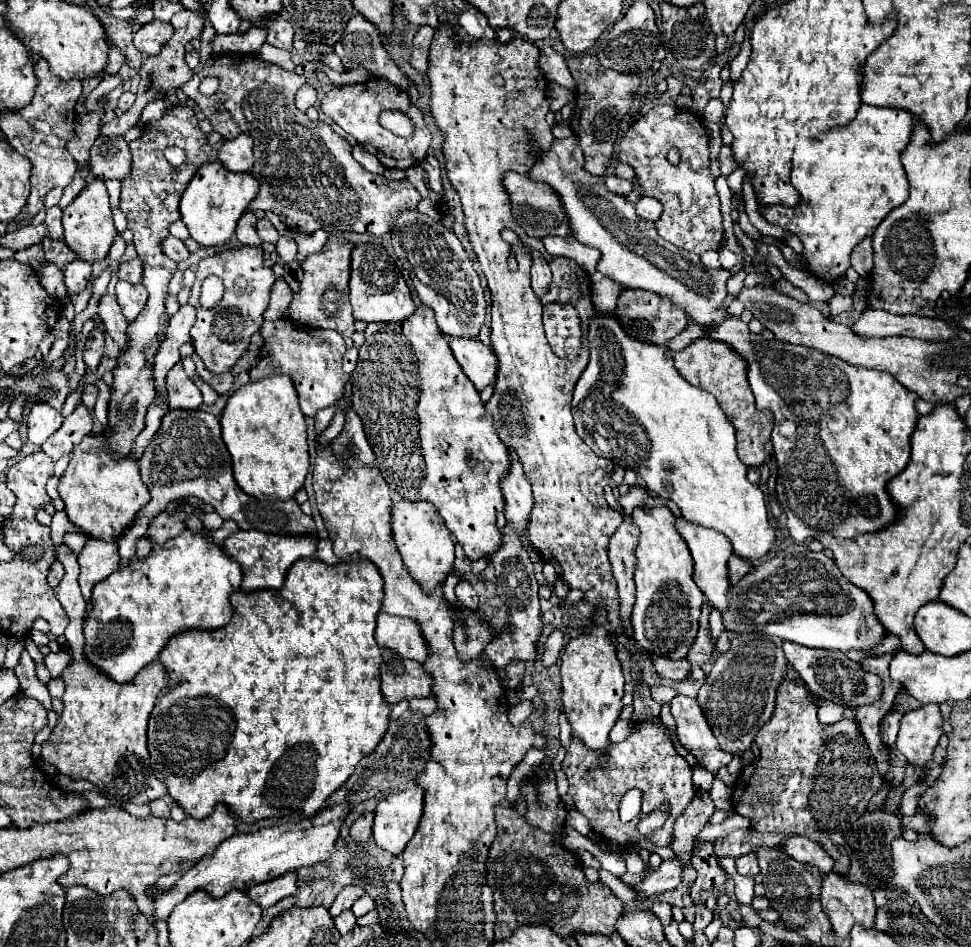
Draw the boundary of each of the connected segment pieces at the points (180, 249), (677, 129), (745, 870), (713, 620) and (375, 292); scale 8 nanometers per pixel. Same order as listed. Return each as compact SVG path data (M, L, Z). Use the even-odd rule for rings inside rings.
M171 235L163 241L163 253L165 253L169 259L173 259L175 263L187 261L187 257L189 257L189 249L185 247L185 243L183 243L181 239L171 237Z
M657 105L647 115L643 115L621 141L619 161L629 163L639 183L643 185L643 195L655 197L663 203L663 215L655 221L657 233L673 245L679 245L691 253L703 255L705 251L717 251L723 239L723 217L719 211L719 197L715 191L715 181L709 171L709 149L703 119L687 109L675 105ZM679 147L681 161L671 165L667 161L669 149Z
M751 851L751 853L747 853L747 855L741 855L741 857L737 859L737 873L755 877L755 875L759 875L759 871L761 871L761 869L759 869L757 853L755 853L755 851Z
M711 609L711 615L709 615L709 623L711 623L711 635L713 635L713 643L717 643L717 637L721 635L721 631L725 629L723 627L723 619L721 619L721 613Z
M361 243L351 257L351 305L353 317L365 323L403 323L415 313L411 291L389 253L373 243Z

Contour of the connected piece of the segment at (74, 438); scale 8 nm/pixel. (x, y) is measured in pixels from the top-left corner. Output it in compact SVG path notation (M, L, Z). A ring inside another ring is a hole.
M79 403L75 407L75 411L63 421L63 425L59 427L59 431L55 431L55 435L51 435L51 439L47 439L47 443L43 443L43 451L57 461L59 457L63 457L65 453L71 453L79 441L89 435L93 429L93 419L91 419L91 411Z

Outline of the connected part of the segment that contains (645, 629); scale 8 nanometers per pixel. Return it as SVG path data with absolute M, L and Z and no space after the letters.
M651 499L645 505L639 505L633 509L633 521L639 525L639 545L637 545L637 569L635 569L635 585L637 585L637 599L631 613L631 625L633 625L633 637L635 641L653 655L663 655L669 659L685 659L687 651L695 643L697 629L699 629L699 615L703 605L703 593L693 581L693 557L689 553L689 547L681 533L675 527L675 517L667 509L665 501Z

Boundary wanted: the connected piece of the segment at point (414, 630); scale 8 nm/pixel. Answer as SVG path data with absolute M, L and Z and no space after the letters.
M379 613L375 639L381 647L389 647L407 659L425 663L429 657L429 651L427 651L429 645L425 643L421 625L415 619Z

